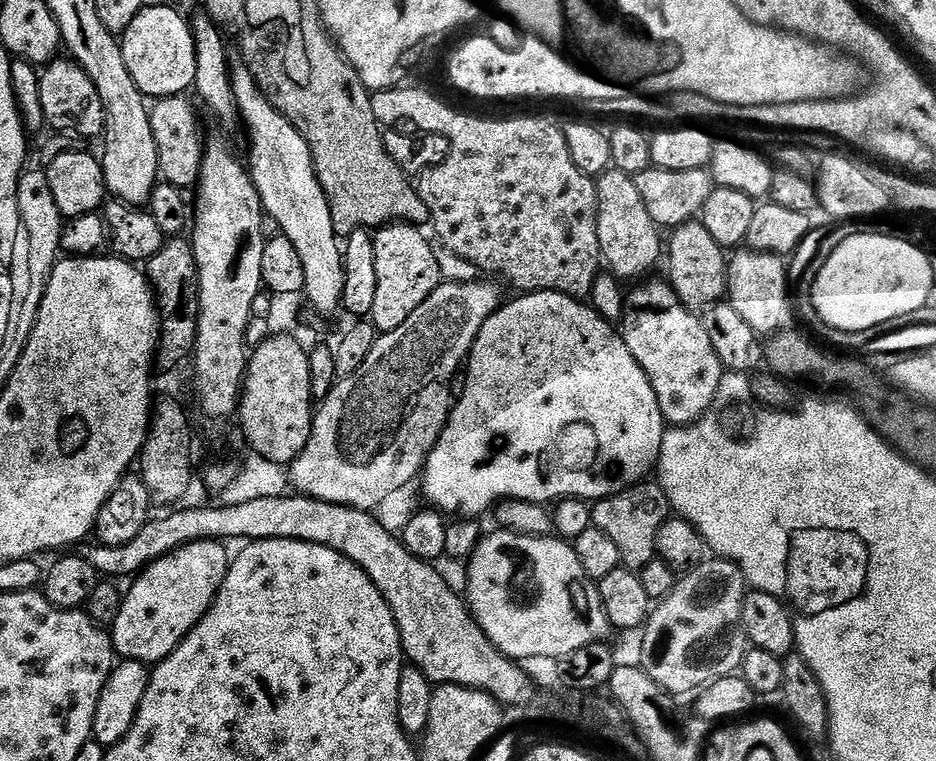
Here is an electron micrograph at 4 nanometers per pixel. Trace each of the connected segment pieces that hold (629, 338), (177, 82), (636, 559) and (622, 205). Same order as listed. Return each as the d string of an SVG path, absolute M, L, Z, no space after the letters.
M662 280L639 283L626 298L620 333L635 360L642 366L659 398L665 421L673 427L699 423L720 393L725 369L714 351L703 319L686 308L671 283Z
M146 6L122 33L120 49L126 58L126 70L130 70L130 78L134 78L138 90L148 98L179 96L187 93L196 82L196 47L192 26L174 8Z
M641 482L606 496L592 504L592 527L607 534L618 546L620 563L629 570L639 570L657 559L658 530L670 518L670 505L659 483Z
M609 167L596 180L598 194L598 242L600 255L607 271L621 282L639 281L647 277L652 267L660 260L661 229L650 218L642 194L638 194L635 179L617 168Z

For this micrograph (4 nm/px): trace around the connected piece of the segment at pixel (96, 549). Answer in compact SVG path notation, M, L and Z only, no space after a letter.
M287 494L280 497L260 497L256 500L250 500L250 502L238 503L237 505L219 505L220 508L208 508L206 506L202 508L183 508L171 511L174 512L168 516L162 518L153 517L149 519L147 523L144 524L142 530L135 535L134 538L128 543L124 543L120 547L110 547L108 545L94 544L90 546L91 543L82 542L77 545L76 554L83 558L84 561L90 562L97 570L97 573L101 575L108 575L105 577L116 578L112 576L134 576L137 575L140 571L143 571L149 564L152 564L156 560L160 560L164 556L168 556L169 553L174 550L182 547L186 544L193 544L194 541L200 540L227 540L226 538L240 538L246 542L253 540L298 540L298 541L308 541L311 544L324 545L327 548L333 549L338 553L342 553L344 556L349 557L354 563L359 565L361 569L370 577L372 581L375 582L375 585L378 586L380 593L386 597L388 605L391 606L392 613L395 614L396 625L398 625L400 630L400 640L403 642L403 648L405 657L415 666L424 672L425 676L429 681L435 685L441 684L454 684L454 685L465 685L467 688L476 688L478 690L490 692L492 696L495 697L497 701L501 704L505 701L514 703L516 708L519 708L524 702L530 699L530 694L532 694L532 686L535 684L535 679L529 677L527 672L523 669L523 665L520 665L517 661L509 659L508 656L504 655L492 642L489 640L489 636L482 630L481 626L473 618L471 614L471 609L467 605L465 597L460 593L460 595L450 586L449 582L444 578L443 574L436 570L436 566L431 561L426 561L419 559L416 555L410 554L407 547L405 547L403 541L393 532L388 531L376 516L367 509L360 508L350 508L344 507L341 504L328 503L325 500L314 499L312 496L306 496L303 494Z

